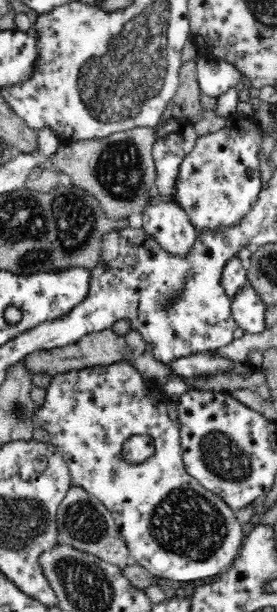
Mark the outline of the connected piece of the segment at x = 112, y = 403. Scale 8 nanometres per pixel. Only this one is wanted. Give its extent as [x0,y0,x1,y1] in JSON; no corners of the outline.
[34,362,244,581]

